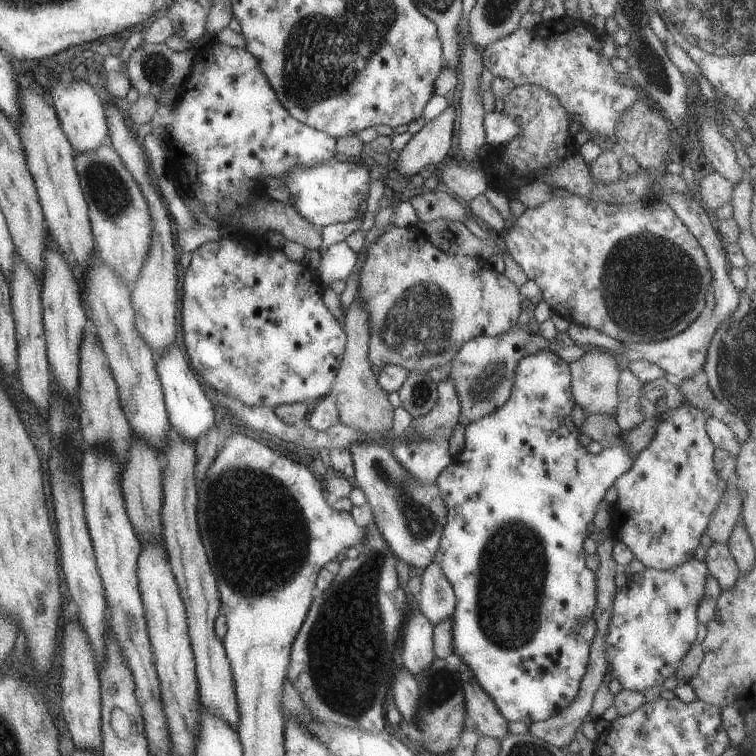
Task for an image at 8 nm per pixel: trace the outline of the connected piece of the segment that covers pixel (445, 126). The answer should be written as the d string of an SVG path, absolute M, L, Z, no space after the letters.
M454 104L449 105L440 115L424 124L400 150L399 160L392 167L398 170L402 179L409 179L424 168L433 168L446 158L452 148L454 116Z

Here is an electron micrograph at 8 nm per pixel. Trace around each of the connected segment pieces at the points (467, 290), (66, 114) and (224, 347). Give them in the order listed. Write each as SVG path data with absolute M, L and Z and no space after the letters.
M396 225L386 229L381 236L378 236L372 244L367 248L364 265L359 273L359 295L358 299L363 301L363 307L369 313L369 359L372 366L376 370L380 370L386 365L403 366L409 373L412 370L425 371L426 373L437 366L448 367L454 355L462 348L465 342L471 338L486 335L493 337L494 335L504 334L507 330L516 327L518 316L520 316L520 304L522 304L519 287L514 285L504 273L498 273L492 268L492 265L483 260L472 258L466 255L453 255L437 246L434 246L426 237L420 235L418 238L412 238L412 230L410 228L396 228Z
M56 76L56 80L50 80L50 95L53 98L53 107L56 109L58 120L62 130L66 133L72 148L76 153L93 151L100 145L108 144L108 121L105 108L96 90L88 81L70 79L68 76Z
M240 230L234 234L233 238L222 237L222 240L208 242L196 247L196 250L192 251L190 264L184 273L184 282L182 282L182 330L184 330L186 352L190 356L191 366L196 369L197 374L202 376L208 384L211 384L218 393L251 407L276 408L290 403L306 402L313 404L330 392L332 383L343 363L347 336L340 322L336 320L322 301L324 287L313 270L303 262L290 260L283 249L272 246L265 235Z

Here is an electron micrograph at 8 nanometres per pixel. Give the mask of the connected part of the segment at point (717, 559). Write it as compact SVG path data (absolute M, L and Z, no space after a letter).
M714 541L705 558L709 574L716 577L722 590L729 589L739 577L739 568L727 542Z

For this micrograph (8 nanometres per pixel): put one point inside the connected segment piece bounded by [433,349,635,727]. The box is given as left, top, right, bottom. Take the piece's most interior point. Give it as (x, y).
(520, 495)

